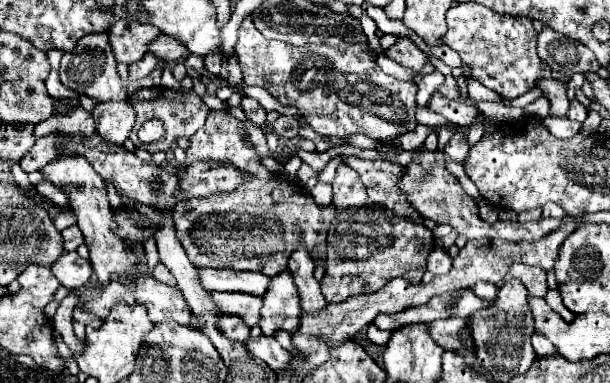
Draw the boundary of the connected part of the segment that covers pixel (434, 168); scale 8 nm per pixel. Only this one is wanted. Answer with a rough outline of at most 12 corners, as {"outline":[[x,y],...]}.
{"outline":[[414,152],[398,188],[424,218],[469,240],[540,240],[556,220],[480,218],[444,152]]}

